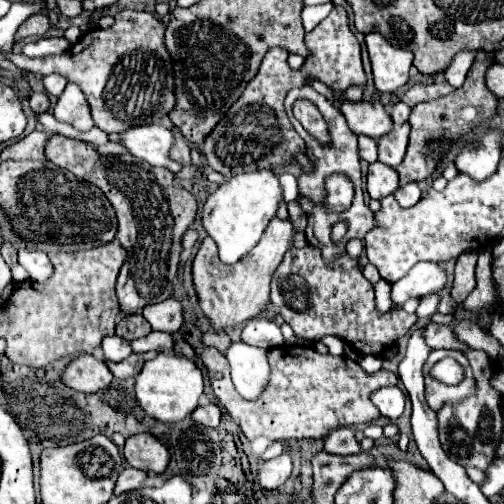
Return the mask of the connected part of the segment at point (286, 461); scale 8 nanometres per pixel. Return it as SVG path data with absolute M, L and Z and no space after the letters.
M284 452L282 456L268 460L258 470L258 484L262 490L278 490L292 474L292 456L290 452Z

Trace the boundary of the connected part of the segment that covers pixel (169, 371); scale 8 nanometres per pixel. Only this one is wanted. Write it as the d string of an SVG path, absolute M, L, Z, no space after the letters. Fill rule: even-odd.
M158 354L154 360L146 362L136 378L136 398L148 416L160 422L180 422L198 406L198 398L204 392L204 378L198 366L176 354Z

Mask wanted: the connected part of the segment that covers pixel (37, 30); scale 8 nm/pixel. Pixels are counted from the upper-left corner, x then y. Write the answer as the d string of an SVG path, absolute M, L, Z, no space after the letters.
M38 12L34 16L30 16L24 24L20 24L20 28L16 30L14 34L14 44L24 40L24 38L30 38L30 36L44 36L48 32L50 24L48 24L48 16Z

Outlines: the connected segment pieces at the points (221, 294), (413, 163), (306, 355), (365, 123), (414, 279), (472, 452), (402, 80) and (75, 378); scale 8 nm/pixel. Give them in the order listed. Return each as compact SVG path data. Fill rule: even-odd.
M272 218L268 228L264 230L260 242L232 266L220 262L216 244L210 238L206 238L202 242L202 246L194 258L192 274L194 274L194 286L198 292L200 308L210 318L212 326L226 328L226 326L244 324L244 322L256 318L262 310L266 310L266 304L270 300L268 292L270 292L272 272L276 272L280 260L284 258L284 252L290 250L292 234L294 234L294 226L290 220Z
M480 60L478 64L474 64L464 80L464 84L460 88L456 88L454 92L450 92L448 96L434 100L434 102L424 102L412 108L410 114L410 144L408 144L408 152L404 162L396 168L398 176L400 176L400 186L408 184L408 182L420 182L428 176L432 176L436 172L436 168L440 166L444 154L450 148L450 142L460 138L460 134L468 134L480 120L492 120L496 114L496 96L492 96L492 92L488 92L486 84L484 84L484 72L493 64L491 60Z
M312 346L296 348L272 348L268 350L270 380L260 398L244 400L236 392L228 372L228 360L218 348L204 348L200 360L208 372L210 384L216 398L234 418L248 440L264 436L268 440L302 440L302 438L322 438L330 430L340 426L370 424L380 416L378 408L372 404L370 394L376 388L398 384L398 376L392 372L378 372L378 376L364 376L358 362L348 356L320 354Z
M334 90L334 100L340 104L340 112L344 114L354 134L364 134L364 136L378 140L380 136L388 134L394 126L386 108L378 100L350 102L344 98L344 92L338 92L338 90Z
M418 262L402 280L392 284L392 302L402 306L408 298L422 298L446 286L446 272L434 262Z
M468 348L466 358L472 366L474 380L476 380L476 392L468 398L452 404L444 404L438 412L438 436L442 450L460 466L476 466L480 470L488 468L492 462L496 440L500 440L500 392L492 388L490 378L498 370L498 362L492 362L492 358L484 350L472 350Z
M366 34L366 46L370 52L374 86L378 92L394 92L408 82L408 70L412 66L412 52L394 48L382 34Z
M82 354L60 372L60 380L78 392L98 392L112 382L112 374L104 360L98 360L92 354Z

